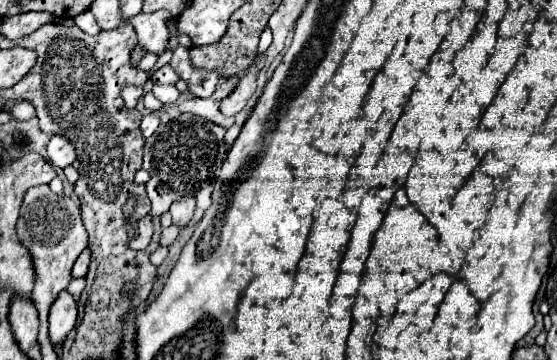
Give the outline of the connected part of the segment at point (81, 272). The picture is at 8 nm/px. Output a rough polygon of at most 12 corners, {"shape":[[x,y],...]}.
{"shape":[[90,247],[76,259],[72,277],[84,277],[90,265]]}

